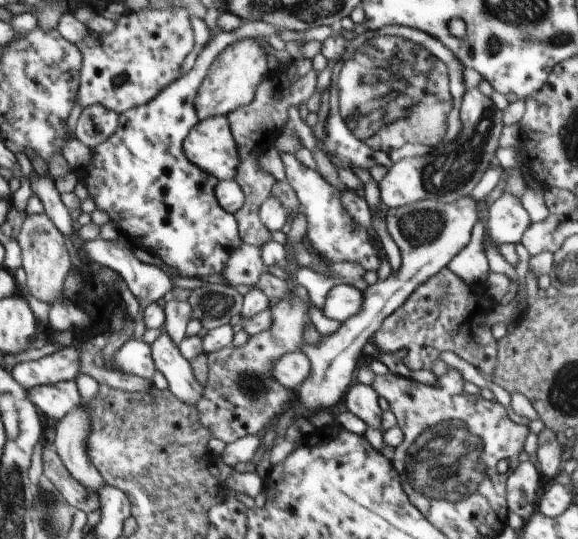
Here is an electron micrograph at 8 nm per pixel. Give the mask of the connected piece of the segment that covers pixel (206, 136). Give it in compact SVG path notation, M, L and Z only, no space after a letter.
M214 116L199 121L186 135L182 149L184 149L184 155L188 157L188 161L194 163L204 173L208 173L218 180L234 180L236 177L236 169L240 165L240 155L238 155L238 147L232 137L227 116Z

